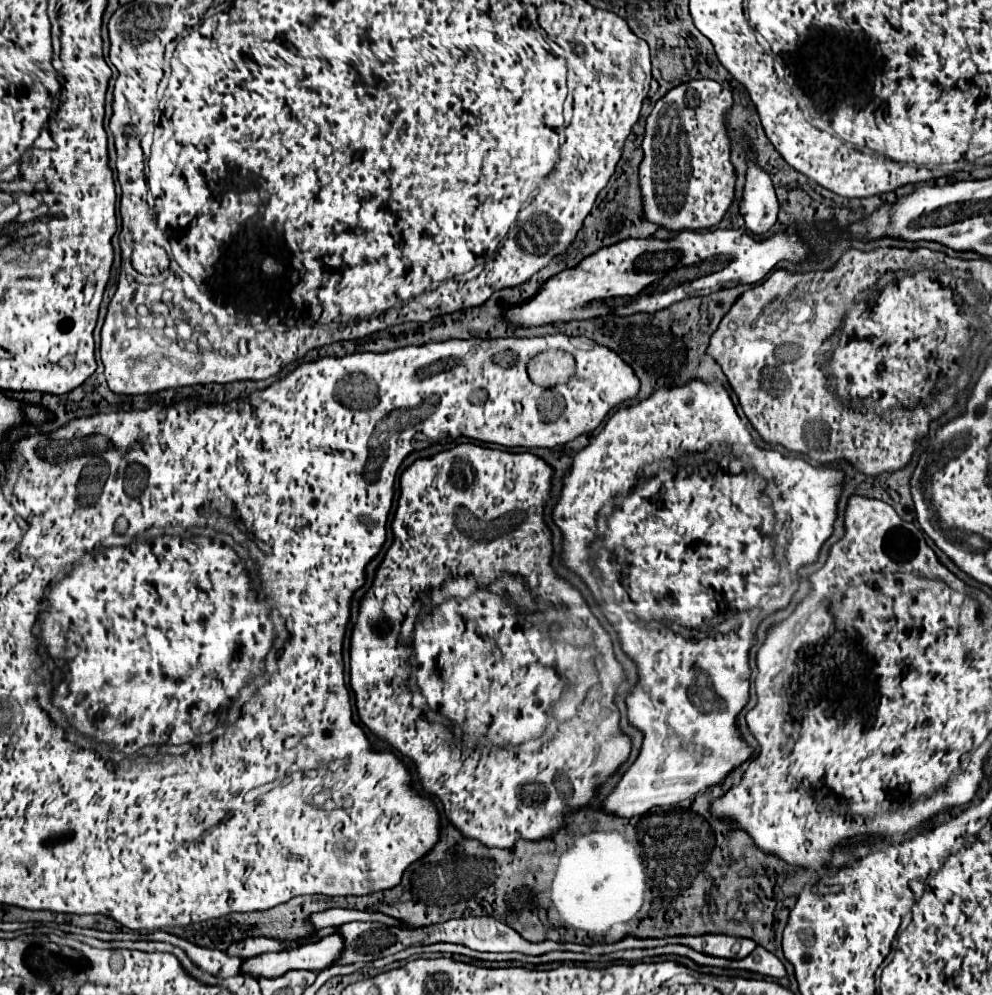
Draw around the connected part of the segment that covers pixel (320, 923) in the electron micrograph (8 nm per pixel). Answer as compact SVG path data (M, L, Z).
M327 909L323 913L311 915L311 923L317 929L323 927L341 927L343 923L349 921L379 921L385 925L399 925L393 917L387 917L383 913L371 913L371 911L357 911L357 909Z

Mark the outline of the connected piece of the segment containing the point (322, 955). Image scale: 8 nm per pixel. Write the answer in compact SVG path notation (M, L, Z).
M333 933L315 943L305 943L293 949L251 957L243 963L243 971L247 971L253 977L279 977L293 969L319 971L329 967L329 961L335 961L335 957L339 957L341 951L343 939L337 933Z

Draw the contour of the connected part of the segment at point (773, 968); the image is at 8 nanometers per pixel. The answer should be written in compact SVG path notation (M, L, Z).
M755 947L755 951L749 957L741 959L739 965L735 965L735 969L753 971L753 973L759 973L759 975L765 975L765 977L773 977L773 979L785 977L783 963L773 953L769 953L763 947Z

